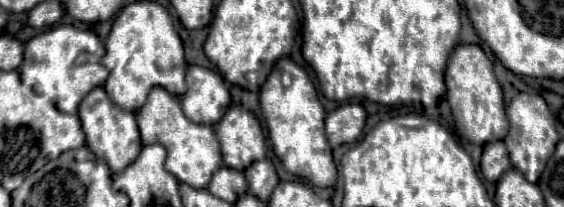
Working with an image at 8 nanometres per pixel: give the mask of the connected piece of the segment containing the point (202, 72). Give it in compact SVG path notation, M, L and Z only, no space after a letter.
M190 65L186 71L188 91L182 97L182 111L194 123L216 125L230 107L230 93L220 73Z

